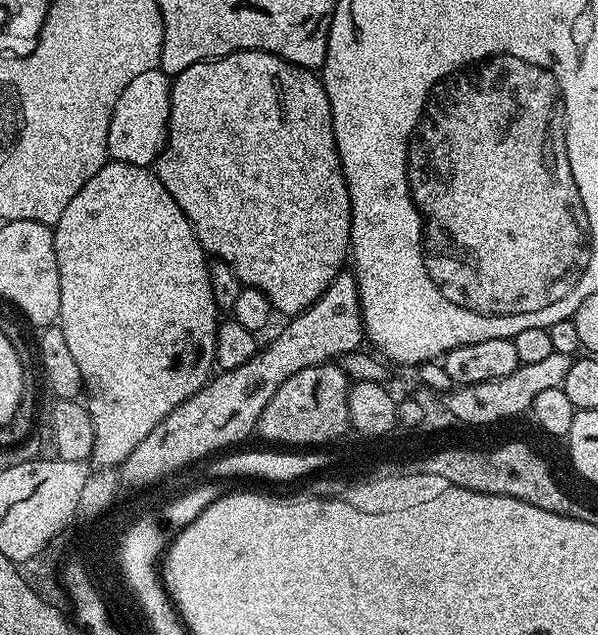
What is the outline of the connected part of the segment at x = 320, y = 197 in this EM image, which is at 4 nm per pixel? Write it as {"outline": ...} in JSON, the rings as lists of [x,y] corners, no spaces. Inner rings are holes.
{"outline":[[[231,51],[229,55],[224,55],[221,59],[206,59],[203,63],[195,63],[194,65],[190,65],[190,69],[178,73],[171,80],[171,111],[168,119],[167,138],[164,141],[163,150],[159,158],[154,163],[154,170],[162,181],[162,185],[166,185],[170,197],[174,197],[174,201],[178,201],[178,209],[182,209],[182,213],[186,213],[186,217],[198,237],[200,248],[211,256],[212,259],[221,259],[226,265],[230,265],[230,269],[234,269],[234,273],[238,273],[240,282],[244,287],[253,287],[263,293],[268,298],[268,302],[271,303],[273,312],[280,314],[281,311],[284,317],[300,315],[307,307],[318,302],[322,297],[322,293],[326,293],[326,289],[335,281],[336,276],[345,270],[346,264],[349,262],[352,245],[352,202],[348,196],[348,186],[344,180],[344,170],[340,164],[338,149],[334,141],[330,101],[326,97],[326,89],[324,88],[321,76],[317,72],[308,71],[305,67],[294,65],[290,61],[283,59],[281,55],[271,55],[269,51]]]}

